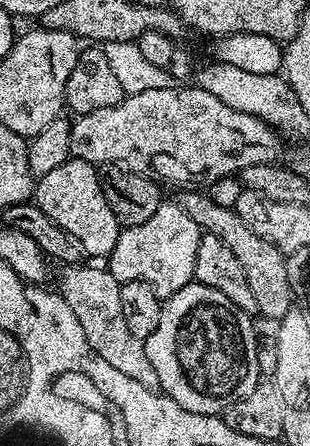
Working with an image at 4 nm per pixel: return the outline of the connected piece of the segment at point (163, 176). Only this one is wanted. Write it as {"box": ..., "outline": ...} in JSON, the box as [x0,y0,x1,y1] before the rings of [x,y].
{"box":[71,84,281,188],"outline":[[[172,84],[165,88],[149,88],[145,92],[128,94],[122,102],[117,103],[113,108],[97,108],[97,112],[78,115],[71,122],[71,154],[74,157],[96,164],[123,166],[127,170],[144,174],[147,178],[153,178],[160,184],[176,182],[179,188],[206,188],[211,185],[213,180],[221,180],[222,178],[238,175],[239,171],[249,168],[253,164],[269,164],[270,162],[275,162],[279,154],[279,141],[281,141],[279,131],[273,130],[268,122],[263,122],[257,116],[253,116],[247,112],[241,112],[237,108],[229,108],[229,104],[217,100],[217,96],[213,96],[213,92],[205,92],[198,84],[191,84],[191,86]]]}

